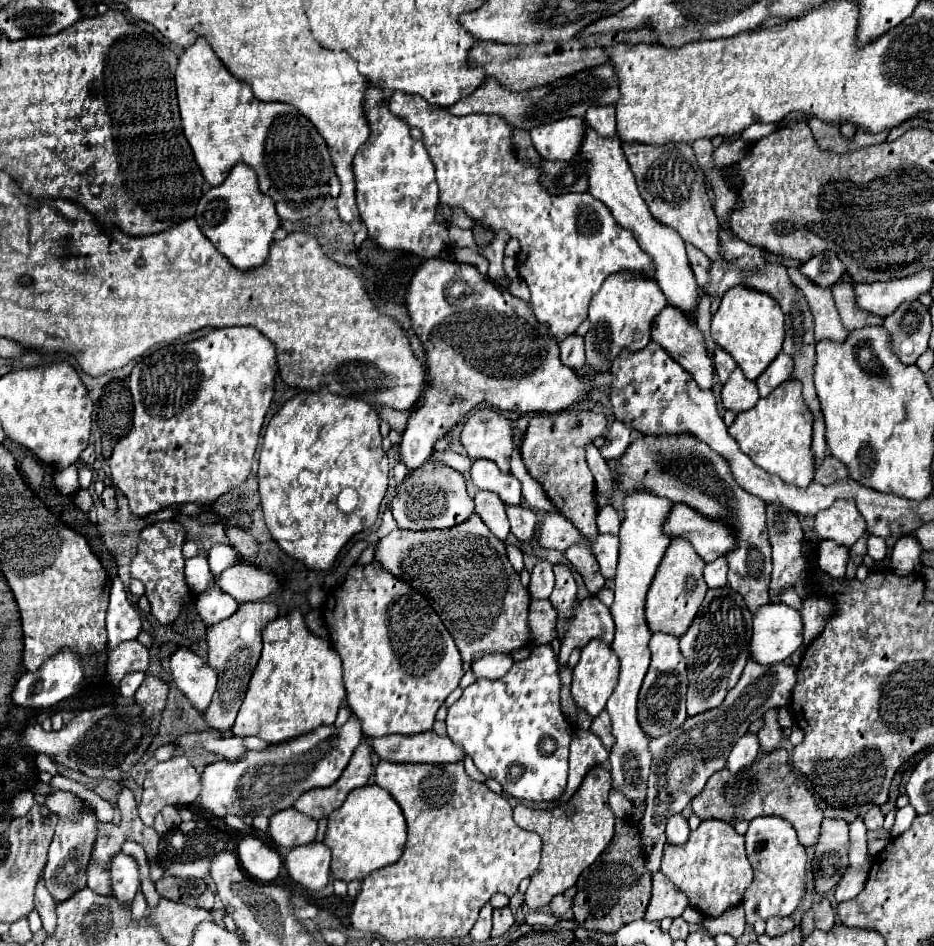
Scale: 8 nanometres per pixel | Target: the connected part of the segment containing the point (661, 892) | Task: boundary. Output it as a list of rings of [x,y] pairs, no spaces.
[[[654,873],[652,899],[644,917],[650,921],[658,921],[664,917],[676,919],[682,917],[686,907],[688,907],[686,895],[682,895],[682,891],[678,891],[678,887],[674,887],[674,883],[670,883],[670,879],[666,879],[662,873]]]

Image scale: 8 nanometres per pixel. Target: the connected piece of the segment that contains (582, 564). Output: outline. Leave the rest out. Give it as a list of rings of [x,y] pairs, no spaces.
[[[590,543],[572,545],[566,551],[566,557],[574,565],[574,569],[582,575],[582,579],[584,579],[584,583],[586,583],[586,587],[588,587],[588,591],[590,591],[592,597],[606,587],[606,579],[602,577],[600,569],[598,569],[598,563],[596,563],[596,559],[592,555]]]

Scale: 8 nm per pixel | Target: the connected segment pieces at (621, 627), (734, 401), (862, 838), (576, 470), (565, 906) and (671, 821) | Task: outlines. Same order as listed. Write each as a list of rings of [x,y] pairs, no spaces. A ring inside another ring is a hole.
[[[630,493],[624,499],[624,521],[620,527],[620,555],[618,555],[618,571],[616,571],[616,599],[610,607],[614,623],[616,623],[616,635],[612,641],[612,649],[620,659],[620,677],[614,687],[612,697],[608,699],[606,711],[612,719],[612,733],[616,737],[616,743],[610,751],[610,773],[612,773],[612,785],[618,787],[632,803],[646,799],[646,779],[650,773],[652,755],[648,751],[650,737],[640,729],[638,717],[636,717],[636,703],[638,703],[638,691],[642,685],[642,679],[650,665],[650,629],[644,619],[644,599],[648,593],[648,587],[656,575],[656,569],[664,557],[664,551],[670,543],[670,539],[662,533],[662,525],[670,513],[672,503],[664,497],[656,497],[652,493]]]
[[[736,367],[730,373],[730,379],[722,385],[720,399],[722,399],[724,409],[740,413],[740,411],[746,411],[746,409],[754,407],[756,401],[760,399],[760,395],[758,395],[756,383],[750,381],[750,379],[746,379],[744,373]]]
[[[858,817],[850,825],[850,851],[848,851],[850,865],[856,867],[856,869],[866,867],[866,851],[868,851],[868,845],[866,845],[866,825]]]
[[[562,411],[556,415],[536,415],[530,419],[528,431],[522,441],[522,461],[528,473],[544,487],[556,509],[570,519],[584,537],[590,541],[598,535],[596,527],[596,501],[594,501],[594,477],[586,463],[584,447],[592,443],[594,437],[604,435],[608,429],[606,417],[596,411]]]
[[[556,895],[556,897],[552,899],[552,903],[550,903],[552,913],[558,915],[558,917],[566,915],[566,911],[570,911],[570,907],[572,907],[572,899],[566,899],[564,895]]]
[[[676,813],[672,817],[668,817],[666,821],[666,837],[670,845],[684,845],[686,837],[688,837],[690,829],[688,829],[688,821],[682,817],[682,813]]]

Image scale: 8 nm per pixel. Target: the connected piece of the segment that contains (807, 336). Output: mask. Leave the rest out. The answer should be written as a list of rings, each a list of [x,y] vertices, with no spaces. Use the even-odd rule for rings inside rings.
[[[720,227],[720,245],[722,245],[722,255],[720,259],[714,259],[710,263],[710,287],[706,287],[706,293],[710,297],[722,297],[726,293],[726,289],[730,287],[748,287],[748,289],[756,289],[760,293],[766,293],[770,297],[774,297],[778,301],[778,305],[782,307],[782,311],[786,313],[786,339],[784,339],[784,353],[794,357],[794,375],[792,379],[802,381],[804,385],[804,399],[808,403],[808,407],[812,409],[814,417],[820,415],[820,401],[816,399],[816,391],[814,391],[814,381],[812,381],[812,373],[814,373],[814,319],[810,313],[810,307],[802,295],[802,291],[798,291],[798,287],[794,287],[792,279],[788,277],[788,267],[784,267],[782,263],[772,263],[764,259],[764,249],[762,247],[754,247],[748,245],[746,241],[740,241],[734,231]]]

